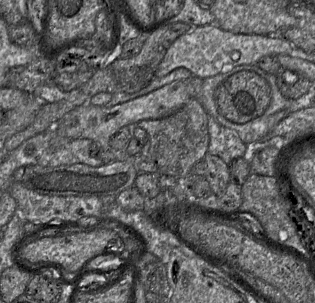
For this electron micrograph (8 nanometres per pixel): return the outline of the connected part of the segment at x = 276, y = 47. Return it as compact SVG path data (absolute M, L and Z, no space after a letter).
M216 23L196 26L176 38L167 49L155 71L155 78L162 78L177 68L186 68L194 77L205 79L228 72L239 65L257 64L268 55L298 53L293 44L282 34L241 34L226 31Z

